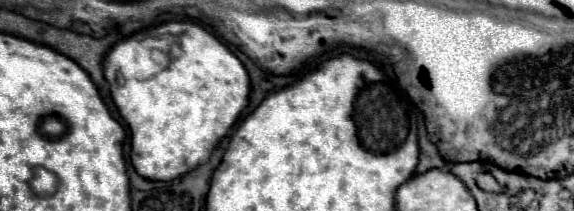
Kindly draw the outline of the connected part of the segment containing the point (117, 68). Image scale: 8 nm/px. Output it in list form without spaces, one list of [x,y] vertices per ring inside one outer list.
[[[172,21],[162,23],[153,29],[140,31],[136,35],[131,35],[128,39],[115,44],[104,59],[104,77],[110,83],[110,93],[112,99],[116,97],[116,107],[122,115],[122,119],[128,123],[130,127],[130,135],[132,135],[132,165],[136,167],[138,175],[152,179],[152,181],[172,181],[192,169],[196,169],[198,165],[206,163],[206,159],[212,155],[214,147],[218,145],[218,141],[228,133],[228,129],[235,125],[240,118],[240,114],[244,107],[248,105],[250,93],[250,79],[248,73],[244,69],[244,65],[240,63],[240,59],[234,55],[229,47],[220,41],[214,34],[208,32],[204,26],[194,21]]]

